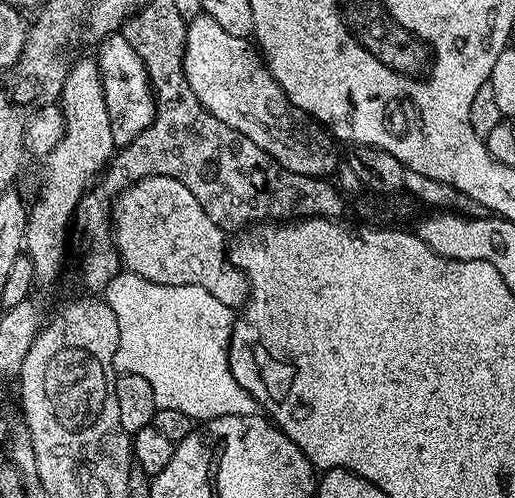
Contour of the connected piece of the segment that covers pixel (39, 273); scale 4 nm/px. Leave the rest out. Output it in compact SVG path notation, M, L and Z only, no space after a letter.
M76 60L72 64L69 75L63 84L63 90L58 99L65 117L65 135L61 135L61 143L53 147L50 155L45 158L47 165L43 169L43 190L30 206L27 214L27 239L25 242L25 256L33 263L36 282L51 281L63 269L63 260L67 257L67 228L73 225L76 209L80 208L83 192L91 185L91 180L98 178L107 168L107 162L116 152L113 143L113 131L109 131L109 113L105 111L105 93L101 87L98 60Z

